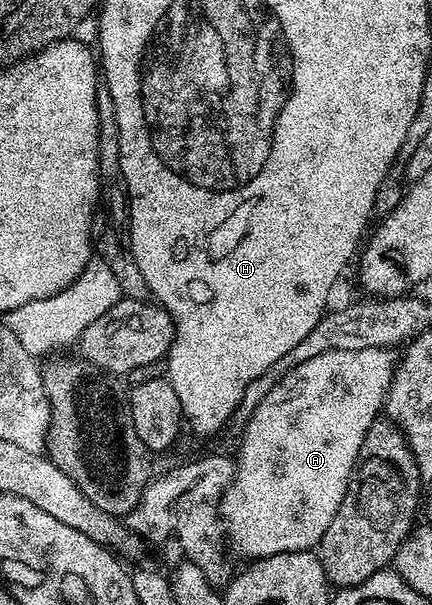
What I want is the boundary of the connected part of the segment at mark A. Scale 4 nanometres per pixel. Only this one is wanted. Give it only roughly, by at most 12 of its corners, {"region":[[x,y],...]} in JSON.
{"region":[[390,348],[288,371],[241,430],[230,552],[325,535],[384,408]]}

